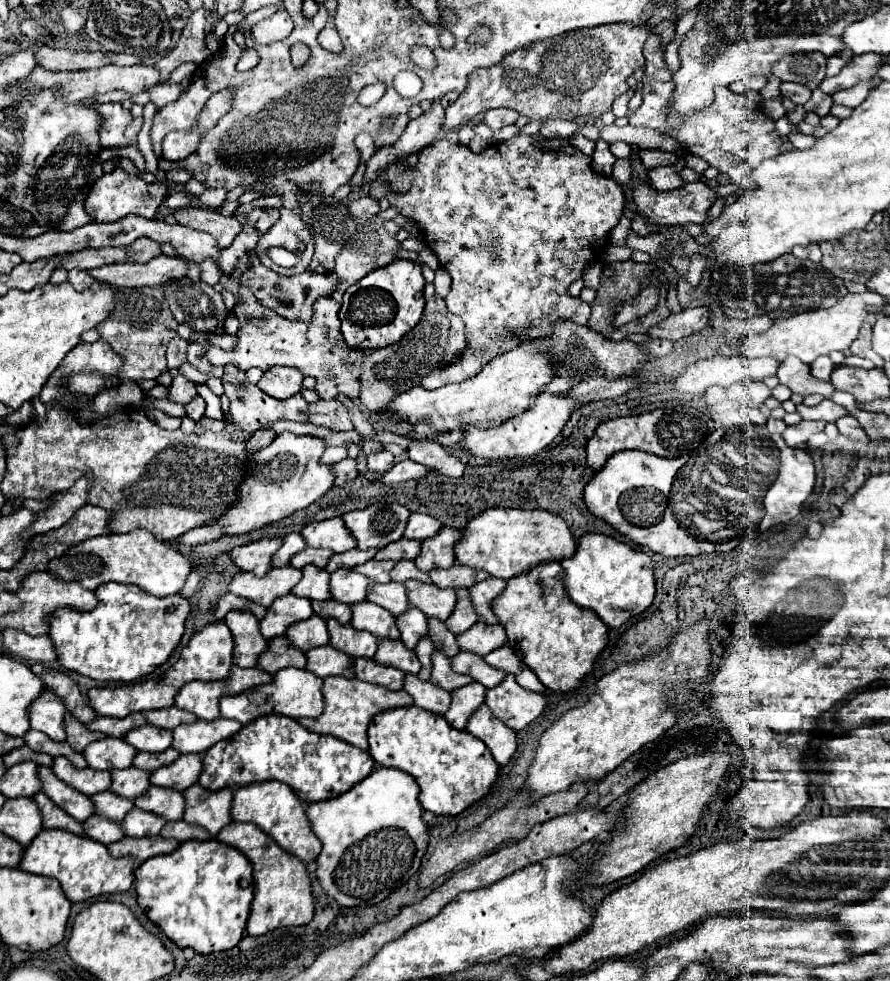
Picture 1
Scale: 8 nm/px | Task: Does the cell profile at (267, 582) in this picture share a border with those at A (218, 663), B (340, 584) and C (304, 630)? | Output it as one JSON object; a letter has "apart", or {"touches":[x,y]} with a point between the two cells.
{"A":"apart","B":"apart","C":"apart"}

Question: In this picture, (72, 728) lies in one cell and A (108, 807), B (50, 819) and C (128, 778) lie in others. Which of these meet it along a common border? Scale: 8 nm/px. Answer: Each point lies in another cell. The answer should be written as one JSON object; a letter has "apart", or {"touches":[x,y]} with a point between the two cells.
{"A":"apart","B":"apart","C":"apart"}

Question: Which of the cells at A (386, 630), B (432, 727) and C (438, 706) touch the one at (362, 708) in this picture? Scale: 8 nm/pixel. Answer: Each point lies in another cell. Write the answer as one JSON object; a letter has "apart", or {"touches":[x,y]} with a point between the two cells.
{"A":"apart","B":{"touches":[379,713]},"C":{"touches":[409,695]}}

